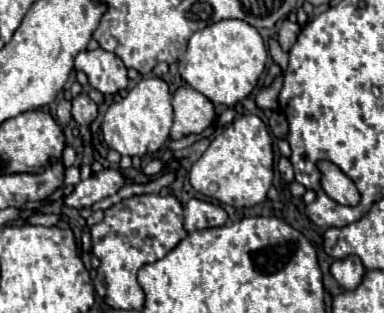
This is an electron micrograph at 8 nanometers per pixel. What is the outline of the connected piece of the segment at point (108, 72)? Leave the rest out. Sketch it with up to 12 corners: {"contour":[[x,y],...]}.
{"contour":[[110,51],[76,55],[76,69],[104,95],[128,85],[126,67]]}

